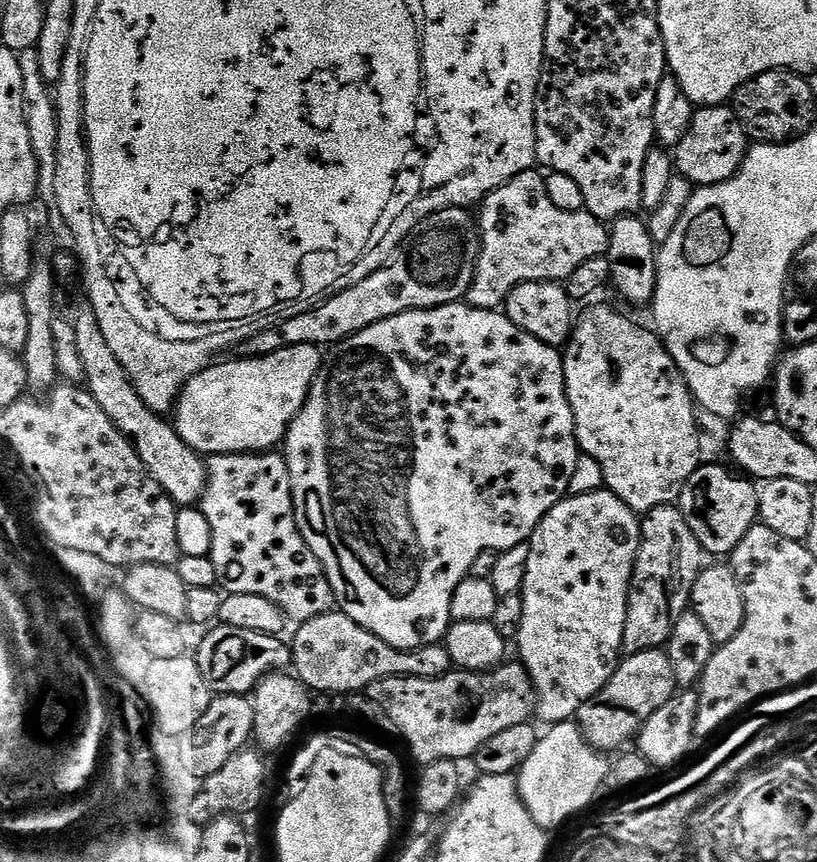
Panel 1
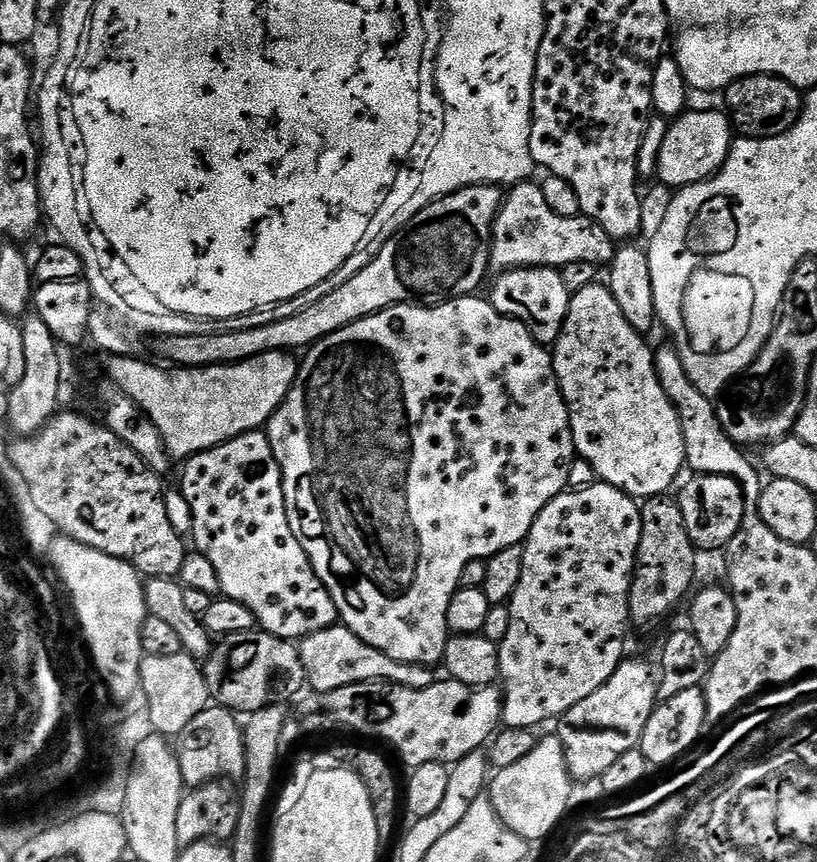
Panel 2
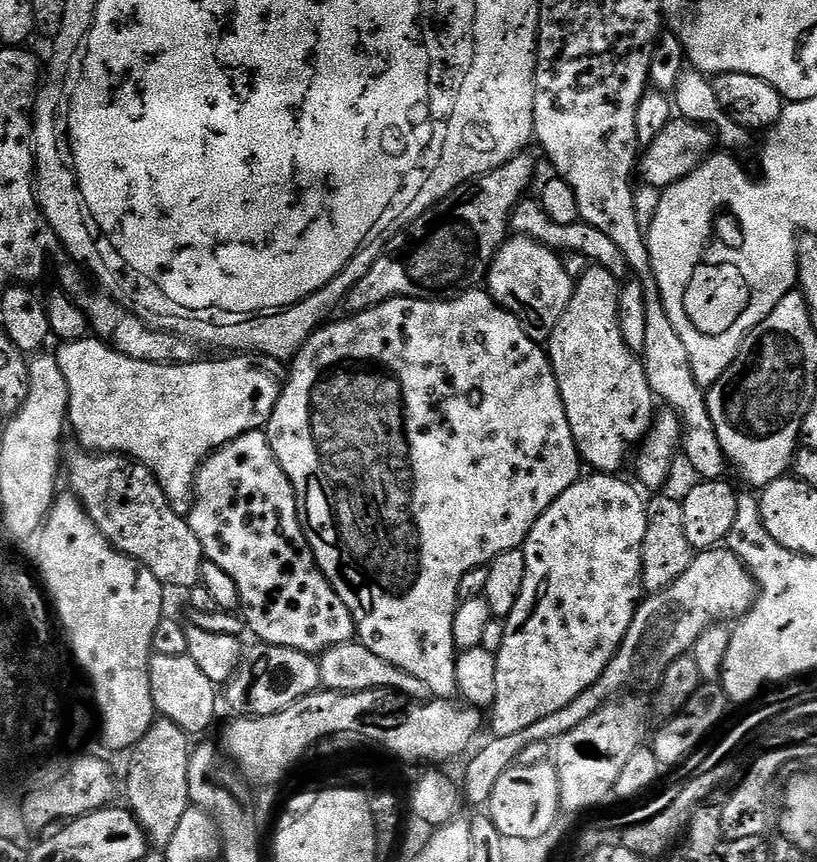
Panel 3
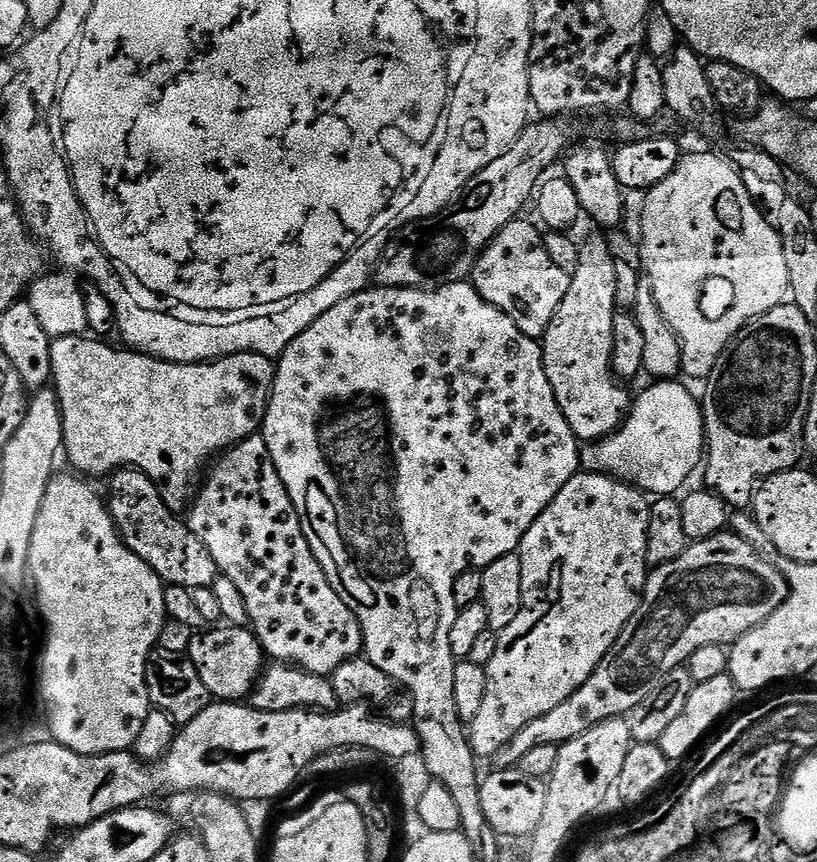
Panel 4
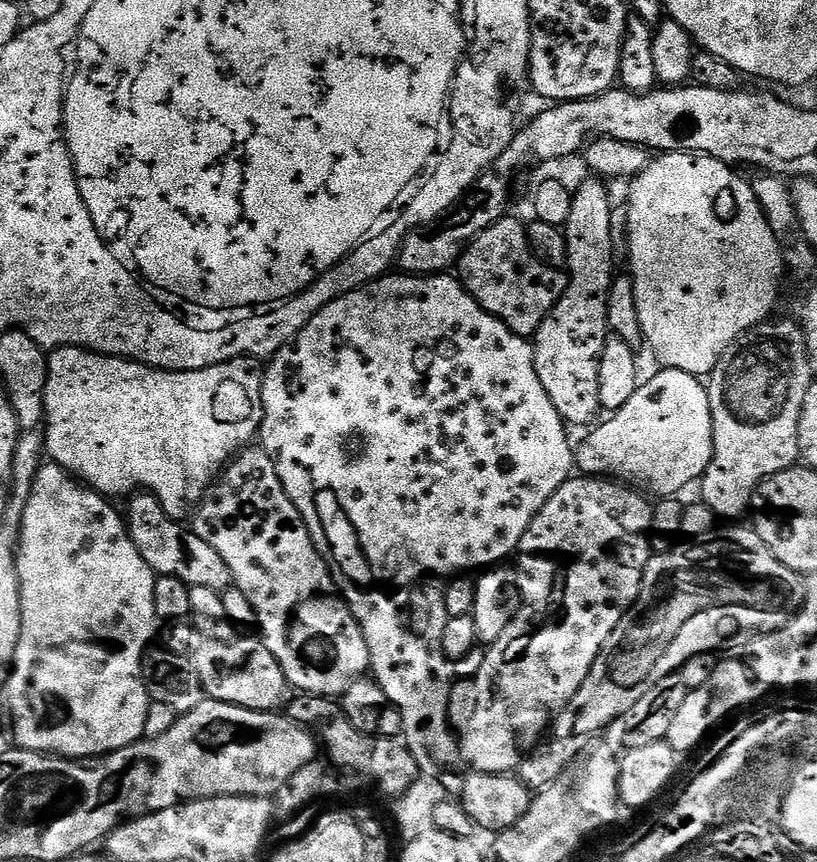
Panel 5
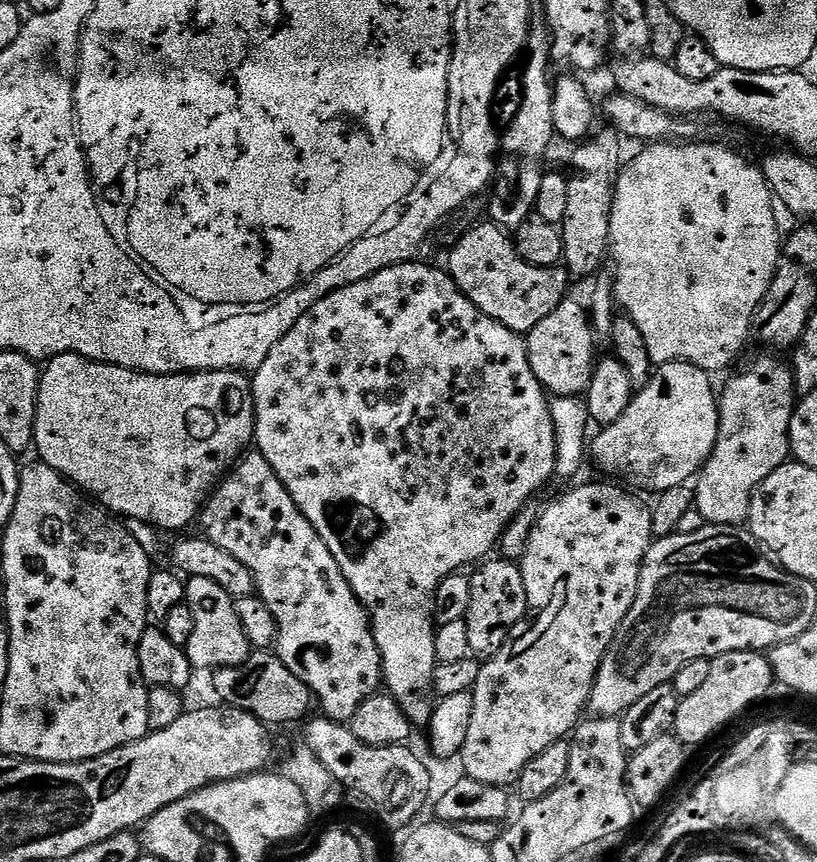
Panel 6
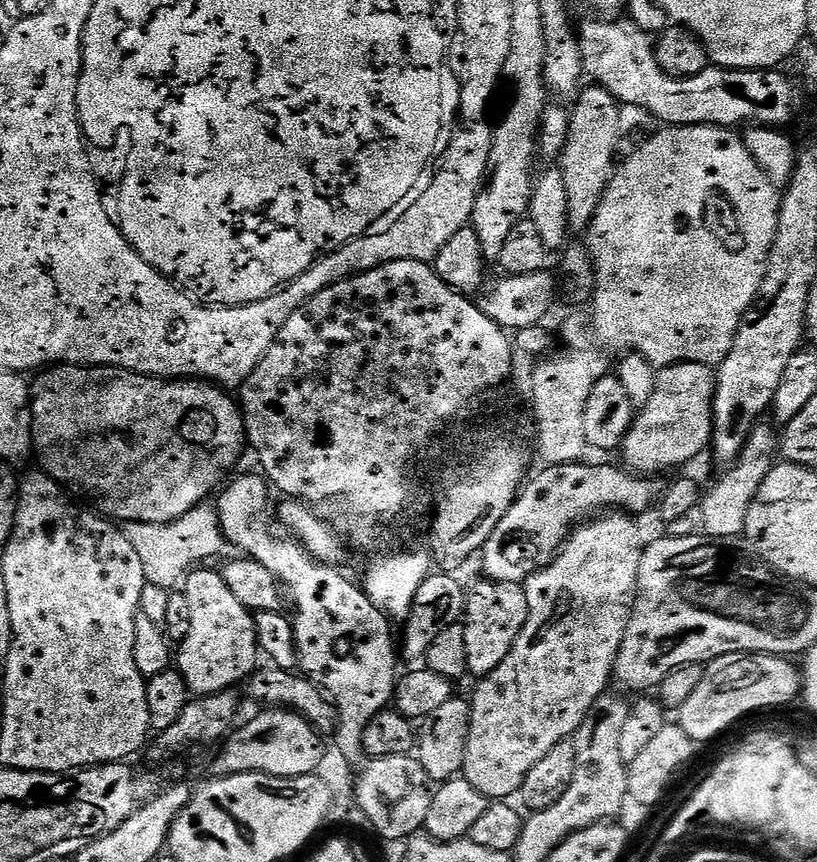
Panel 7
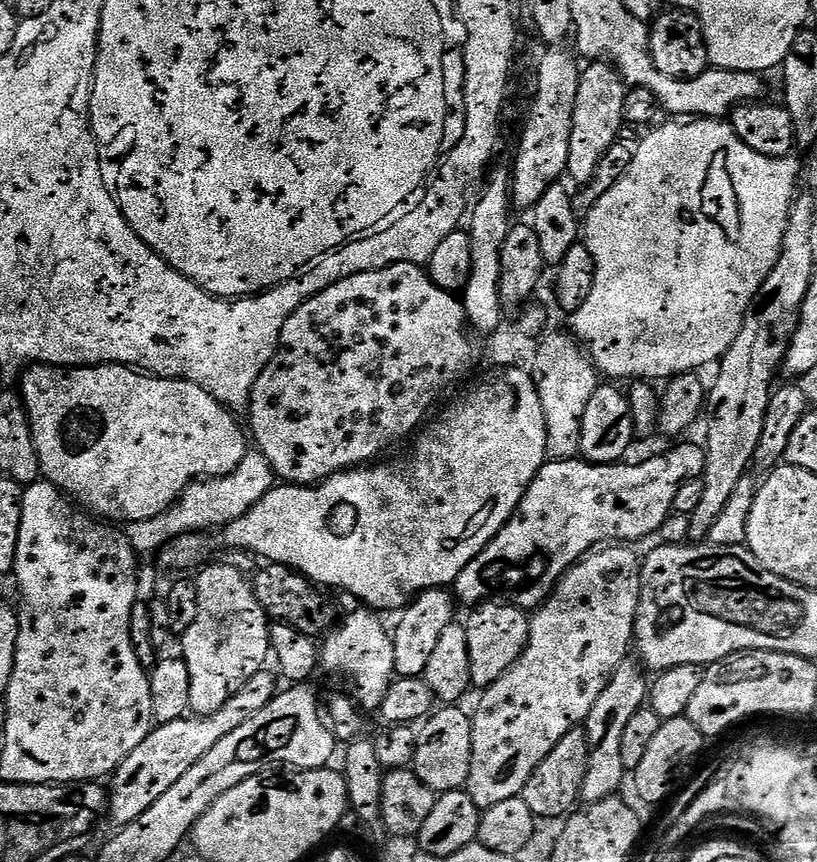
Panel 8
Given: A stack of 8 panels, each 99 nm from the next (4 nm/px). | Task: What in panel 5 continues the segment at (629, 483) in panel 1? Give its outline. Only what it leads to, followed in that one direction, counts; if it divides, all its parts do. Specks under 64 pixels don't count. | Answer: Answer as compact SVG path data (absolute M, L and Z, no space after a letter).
M591 179L575 189L570 218L564 228L564 236L568 239L568 289L540 324L532 350L538 382L542 382L542 390L550 394L554 410L558 410L568 426L588 424L596 415L601 415L598 370L604 343L610 335L608 295L614 279L610 218L614 201L608 197L609 185L603 179Z

